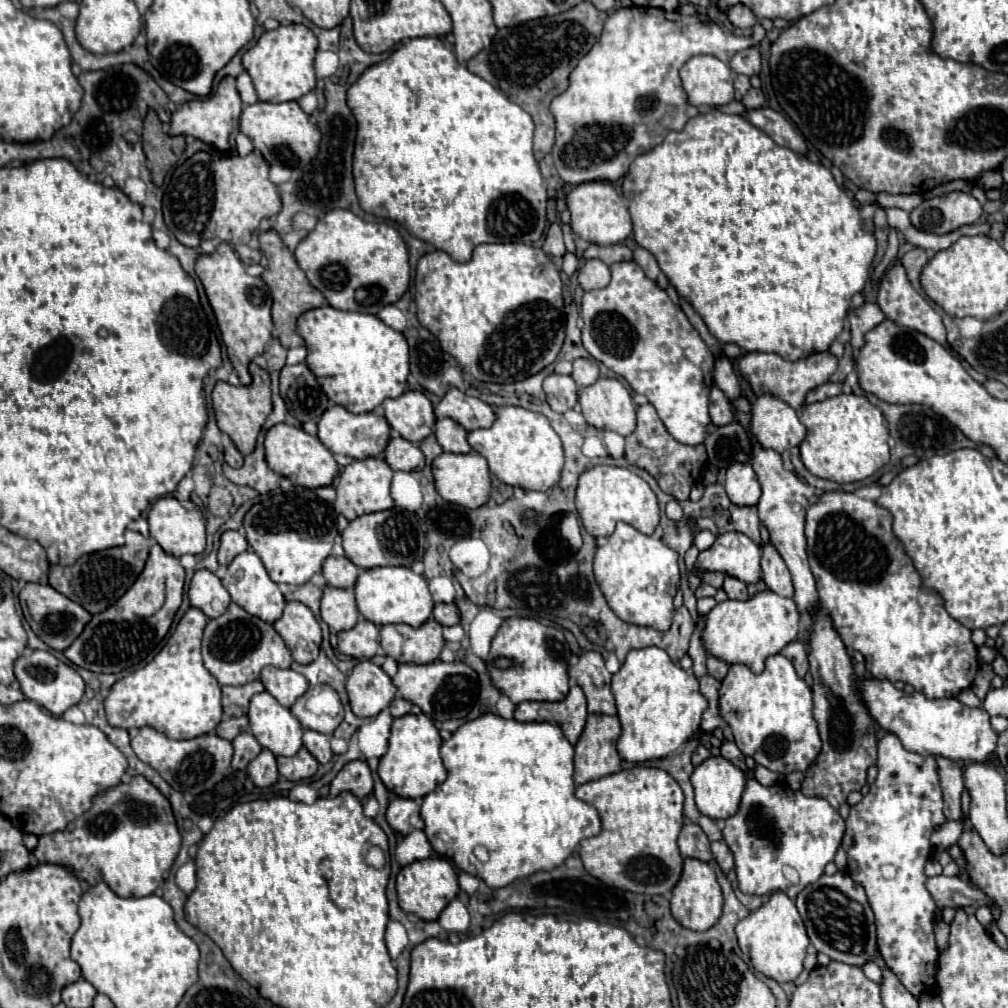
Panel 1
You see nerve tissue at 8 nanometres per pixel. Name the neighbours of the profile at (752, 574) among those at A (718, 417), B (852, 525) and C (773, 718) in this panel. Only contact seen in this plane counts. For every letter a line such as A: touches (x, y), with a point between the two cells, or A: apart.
A: apart
B: apart
C: apart

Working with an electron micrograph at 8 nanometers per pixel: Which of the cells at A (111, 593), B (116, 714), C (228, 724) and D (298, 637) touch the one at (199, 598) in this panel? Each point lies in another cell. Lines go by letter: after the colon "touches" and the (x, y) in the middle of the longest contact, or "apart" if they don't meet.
A: apart
B: touches (201, 610)
C: apart
D: apart

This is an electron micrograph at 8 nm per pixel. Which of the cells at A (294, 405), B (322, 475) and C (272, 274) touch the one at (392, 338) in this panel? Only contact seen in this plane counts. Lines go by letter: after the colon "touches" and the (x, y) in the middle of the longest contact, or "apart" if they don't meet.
A: touches (318, 382)
B: apart
C: touches (299, 316)

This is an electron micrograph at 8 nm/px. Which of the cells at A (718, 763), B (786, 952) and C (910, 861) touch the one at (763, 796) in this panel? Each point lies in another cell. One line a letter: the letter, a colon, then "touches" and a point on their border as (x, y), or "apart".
A: touches (740, 801)
B: touches (783, 892)
C: touches (844, 832)

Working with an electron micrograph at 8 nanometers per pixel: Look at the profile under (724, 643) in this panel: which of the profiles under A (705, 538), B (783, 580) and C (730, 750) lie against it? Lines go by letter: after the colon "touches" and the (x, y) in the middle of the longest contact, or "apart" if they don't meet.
A: apart
B: touches (780, 593)
C: apart

